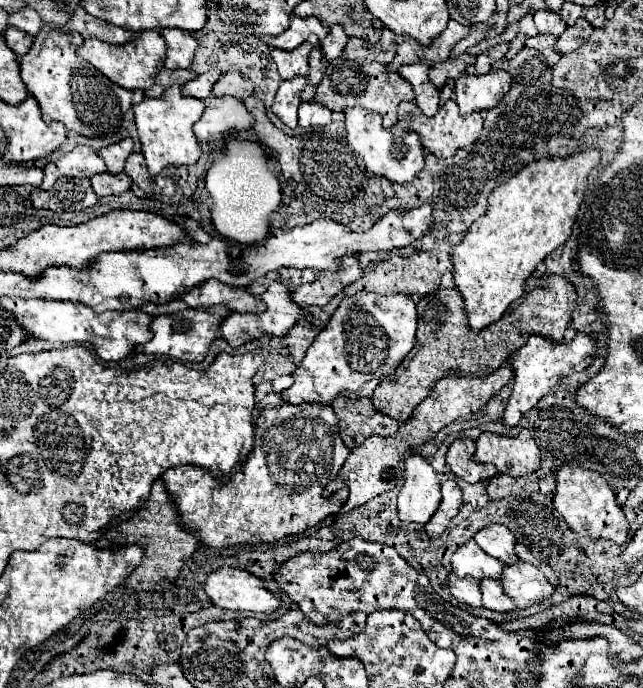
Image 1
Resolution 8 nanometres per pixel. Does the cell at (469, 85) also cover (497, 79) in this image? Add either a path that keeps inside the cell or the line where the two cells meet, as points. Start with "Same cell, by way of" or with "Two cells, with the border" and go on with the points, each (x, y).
Same cell, by way of (483, 84)

